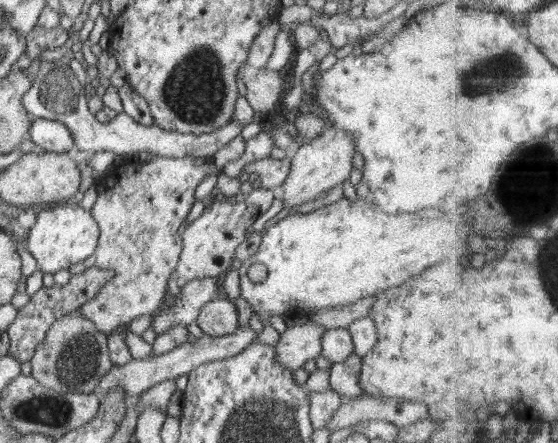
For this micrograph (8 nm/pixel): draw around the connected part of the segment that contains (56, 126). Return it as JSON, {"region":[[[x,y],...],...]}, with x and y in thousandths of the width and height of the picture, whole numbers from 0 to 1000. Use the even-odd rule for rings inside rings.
{"region":[[[57,266],[52,298],[52,314],[77,341],[118,343],[134,327],[124,287],[106,273]]]}

